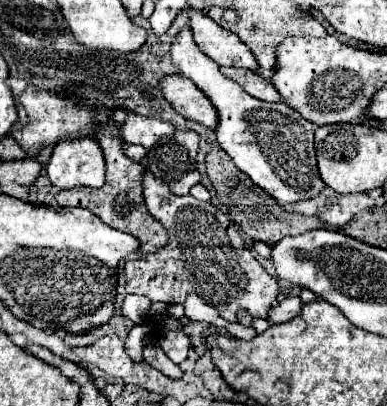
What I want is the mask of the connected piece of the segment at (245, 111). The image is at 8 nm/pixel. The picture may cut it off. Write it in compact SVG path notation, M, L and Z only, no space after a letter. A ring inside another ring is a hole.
M190 23L172 37L170 55L180 75L194 81L194 85L202 89L216 107L220 115L220 123L216 127L216 139L220 147L232 157L236 167L244 171L258 187L262 187L278 203L314 199L324 189L324 181L320 179L316 167L314 125L310 121L302 119L296 111L286 107L286 103L260 101L242 91L238 83L226 79L220 73L220 67L196 45Z

